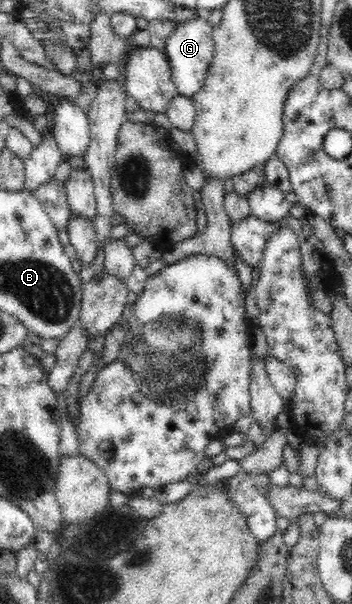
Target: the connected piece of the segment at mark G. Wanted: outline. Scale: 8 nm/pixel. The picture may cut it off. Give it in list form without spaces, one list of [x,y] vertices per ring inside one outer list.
[[[193,18],[178,24],[173,34],[167,39],[164,53],[169,59],[172,81],[177,86],[178,94],[192,97],[201,90],[206,70],[214,55],[213,25],[205,18]]]

